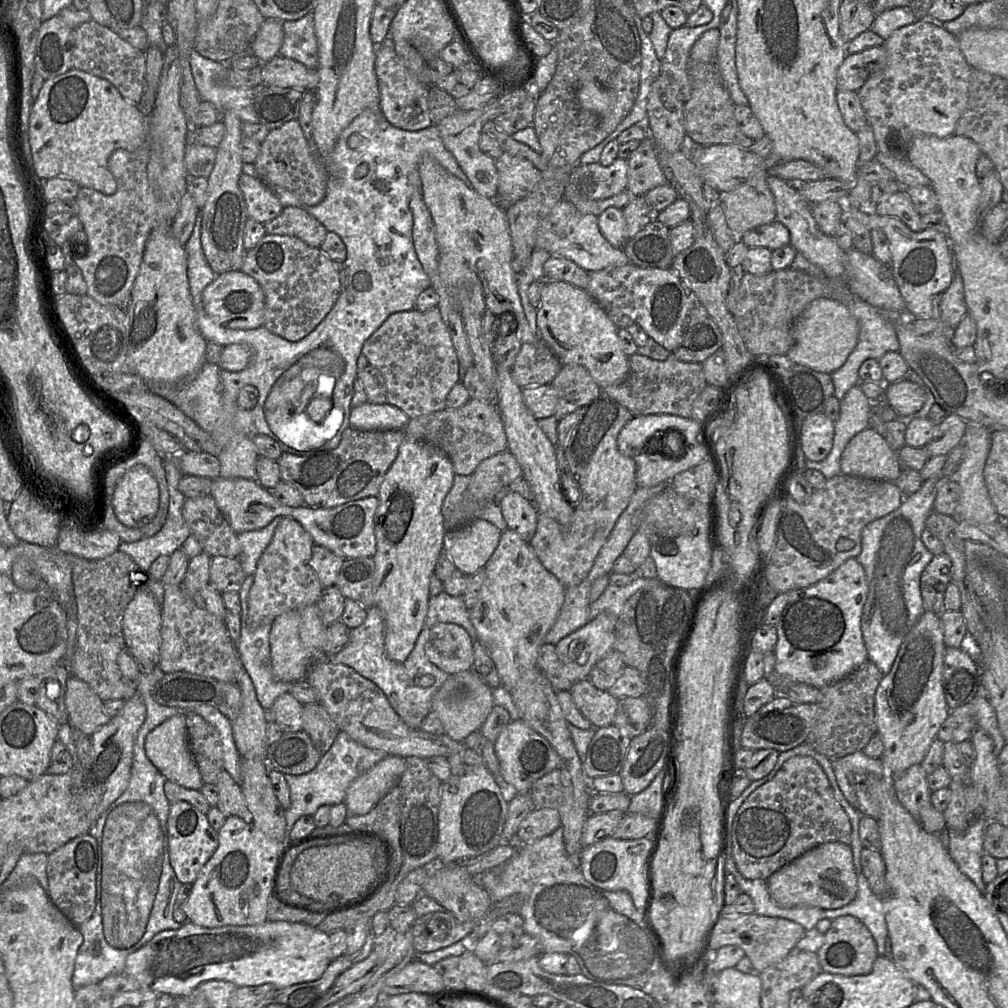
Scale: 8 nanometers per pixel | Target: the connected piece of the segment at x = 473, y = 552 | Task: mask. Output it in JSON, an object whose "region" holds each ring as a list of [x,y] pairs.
{"region":[[[478,518],[456,529],[448,530],[444,537],[444,550],[455,567],[466,576],[481,571],[498,546],[502,531],[492,523]]]}

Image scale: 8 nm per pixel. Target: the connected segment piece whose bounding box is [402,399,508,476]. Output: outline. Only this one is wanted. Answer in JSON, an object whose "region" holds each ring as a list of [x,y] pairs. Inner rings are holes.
{"region":[[[471,399],[463,406],[409,418],[402,429],[405,438],[426,443],[440,449],[450,459],[453,471],[470,475],[483,460],[508,448],[502,418],[497,406],[488,401]]]}

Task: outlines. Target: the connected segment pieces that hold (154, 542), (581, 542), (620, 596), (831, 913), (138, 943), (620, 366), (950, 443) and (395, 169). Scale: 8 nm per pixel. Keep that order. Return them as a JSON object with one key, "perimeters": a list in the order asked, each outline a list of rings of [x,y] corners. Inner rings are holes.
{"perimeters":[[[[164,459],[164,468],[169,489],[169,508],[165,523],[152,537],[134,542],[121,542],[118,548],[133,559],[139,572],[146,573],[158,557],[170,556],[191,536],[182,515],[186,497],[178,490],[183,473],[170,459]]],[[[603,392],[593,401],[579,409],[579,417],[573,426],[565,448],[565,458],[575,480],[578,502],[574,504],[573,517],[567,527],[544,513],[538,513],[535,534],[530,541],[531,548],[542,565],[552,573],[565,588],[581,584],[588,576],[595,558],[606,543],[617,520],[627,508],[637,488],[636,465],[632,457],[623,455],[617,445],[621,429],[633,418],[632,413]]],[[[634,576],[627,586],[617,587],[609,583],[599,598],[590,604],[590,620],[602,612],[609,612],[618,617],[626,601],[634,593],[646,586],[655,586],[659,581],[658,578],[647,579],[641,576]]],[[[855,868],[855,871],[858,878],[858,890],[855,899],[842,908],[824,910],[822,916],[838,918],[848,915],[859,919],[873,935],[878,954],[882,956],[886,952],[886,942],[889,937],[883,899],[872,892],[862,870]]],[[[155,667],[150,673],[142,673],[136,690],[144,699],[147,710],[145,722],[137,732],[133,746],[133,761],[130,780],[126,790],[113,801],[99,816],[91,829],[92,835],[97,840],[99,862],[96,874],[96,905],[92,916],[78,926],[83,936],[83,943],[78,949],[72,984],[74,992],[79,988],[100,983],[111,974],[123,972],[127,956],[146,944],[153,936],[163,930],[178,929],[183,924],[173,917],[173,909],[181,883],[177,879],[169,860],[167,819],[170,811],[170,802],[164,792],[164,784],[167,780],[157,767],[150,761],[146,754],[145,742],[147,735],[159,724],[174,715],[186,715],[194,711],[211,724],[219,733],[222,749],[224,769],[240,784],[242,780],[241,755],[236,747],[231,721],[229,721],[218,709],[210,705],[201,705],[194,710],[183,710],[177,707],[158,704],[151,696],[155,683],[160,680],[164,672]]],[[[542,280],[536,324],[540,339],[564,365],[585,367],[602,388],[622,382],[629,372],[629,359],[621,349],[618,328],[607,311],[586,290],[562,281]]],[[[948,414],[938,425],[932,439],[923,447],[933,456],[947,455],[963,440],[967,421],[956,414]]],[[[370,109],[360,113],[340,134],[329,158],[332,168],[326,195],[321,203],[307,206],[291,192],[281,187],[271,187],[284,208],[304,208],[329,232],[337,234],[347,250],[343,268],[339,271],[341,290],[337,301],[317,327],[297,342],[288,341],[265,327],[246,330],[227,328],[216,323],[205,312],[202,293],[217,275],[208,264],[201,246],[201,217],[198,216],[188,241],[183,245],[187,254],[187,276],[192,302],[197,311],[197,328],[207,342],[215,342],[223,347],[231,344],[247,345],[251,350],[251,363],[242,371],[231,372],[221,369],[219,364],[205,361],[190,379],[174,383],[148,382],[147,387],[154,394],[172,402],[187,417],[211,434],[220,446],[217,458],[220,461],[221,477],[257,481],[256,461],[259,453],[251,441],[251,437],[256,434],[264,434],[273,439],[283,453],[306,455],[320,447],[336,447],[344,430],[351,427],[350,403],[359,371],[357,359],[361,355],[364,342],[391,314],[414,310],[418,295],[426,288],[431,288],[430,279],[414,249],[413,216],[410,209],[412,193],[420,184],[418,167],[423,155],[431,156],[447,172],[471,187],[454,156],[445,148],[436,126],[432,125],[419,131],[401,130],[389,124],[382,113],[375,113]],[[247,385],[254,386],[259,392],[258,402],[250,410],[241,409],[236,404],[239,391]],[[316,397],[326,398],[331,402],[331,409],[319,423],[312,421],[305,412],[309,402]]]]}

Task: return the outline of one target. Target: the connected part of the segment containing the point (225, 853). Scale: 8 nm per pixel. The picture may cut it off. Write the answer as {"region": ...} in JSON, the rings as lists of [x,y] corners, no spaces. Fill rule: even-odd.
{"region":[[[235,815],[226,817],[225,823],[217,833],[219,845],[198,873],[184,905],[188,921],[207,928],[226,925],[249,926],[266,922],[270,883],[281,844],[268,837],[254,823],[246,823]]]}

